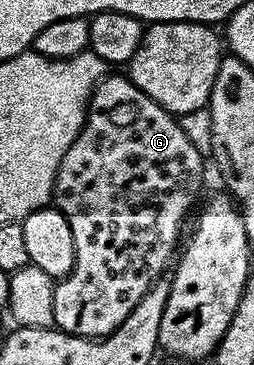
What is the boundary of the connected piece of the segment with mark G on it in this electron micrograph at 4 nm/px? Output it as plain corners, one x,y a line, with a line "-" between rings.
106,75
105,79
97,85
93,96
89,100
89,113
85,115
85,125
81,133
71,142
67,154
63,154
63,162
57,171
57,177
53,183
52,203
56,209
66,216
67,223
71,228
71,236
74,238
74,266
68,274
58,279
53,285
54,298
54,325
68,336
84,336
87,340
95,340
109,336
130,316
130,311
139,306
143,294
153,284
156,284
161,272
174,259
173,247
181,236
181,223
185,220
185,211
193,204
197,196
197,187
201,184
201,152
193,145
191,137
185,133
185,128
180,119
168,112
159,102
147,98
143,90
139,90
129,81
128,75

